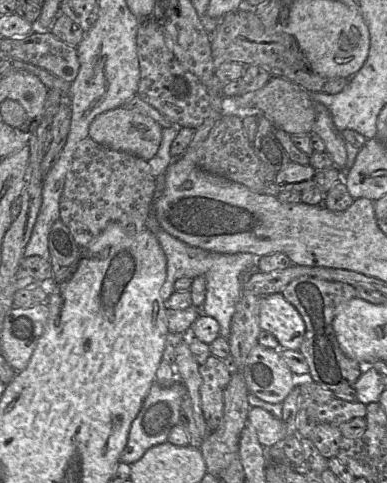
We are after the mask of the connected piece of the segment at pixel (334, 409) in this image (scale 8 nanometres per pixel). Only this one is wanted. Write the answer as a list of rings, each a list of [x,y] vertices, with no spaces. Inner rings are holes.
[[[334,397],[325,404],[315,404],[315,416],[318,423],[339,427],[356,417],[366,416],[366,405],[359,402],[348,402]]]

